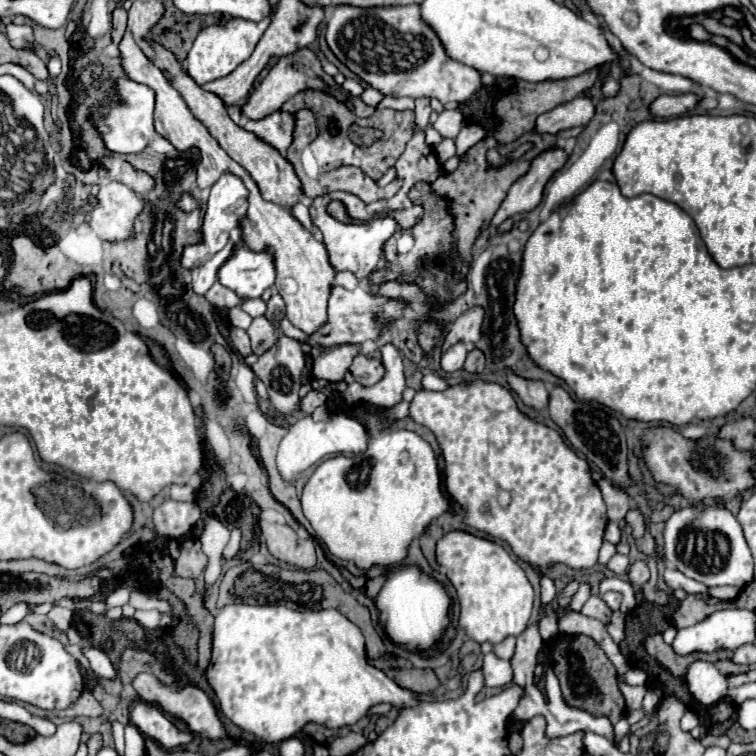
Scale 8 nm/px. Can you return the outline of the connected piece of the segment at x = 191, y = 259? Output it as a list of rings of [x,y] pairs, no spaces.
[[[222,174],[220,176],[220,180],[210,190],[204,222],[202,222],[202,228],[200,228],[200,240],[194,242],[194,244],[188,244],[182,252],[180,262],[184,264],[184,268],[192,270],[196,266],[202,266],[212,254],[216,254],[218,250],[222,250],[226,246],[226,242],[230,238],[230,230],[238,228],[240,218],[246,214],[246,206],[248,206],[246,196],[248,196],[248,190],[246,190],[246,186],[242,184],[240,178],[236,178],[232,174]]]

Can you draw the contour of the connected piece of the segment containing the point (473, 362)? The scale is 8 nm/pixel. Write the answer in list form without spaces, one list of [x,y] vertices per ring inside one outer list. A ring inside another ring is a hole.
[[[472,350],[464,362],[464,370],[470,374],[480,374],[484,370],[484,354],[480,350]]]

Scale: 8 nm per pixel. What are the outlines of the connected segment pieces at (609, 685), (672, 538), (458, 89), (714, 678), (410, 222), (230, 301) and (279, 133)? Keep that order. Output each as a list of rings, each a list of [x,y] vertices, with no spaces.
[[[576,636],[572,642],[554,640],[552,644],[552,670],[560,680],[562,698],[568,706],[586,710],[592,716],[606,716],[612,724],[620,718],[626,718],[626,702],[622,692],[618,690],[616,670],[604,650],[588,636]]]
[[[692,504],[676,510],[664,526],[664,556],[684,576],[706,586],[738,586],[752,582],[752,554],[744,540],[740,522],[722,504]]]
[[[336,6],[326,28],[326,42],[336,58],[354,72],[368,86],[376,88],[382,96],[392,98],[438,98],[442,104],[448,102],[466,102],[482,86],[482,74],[476,68],[468,68],[456,60],[448,60],[444,44],[424,20],[420,20],[420,6],[388,6],[388,8],[354,8],[354,6]]]
[[[694,662],[686,674],[686,686],[698,702],[712,706],[726,696],[728,680],[714,668],[712,662]]]
[[[412,206],[410,210],[390,212],[389,216],[400,224],[400,228],[410,228],[410,226],[414,226],[422,218],[422,208],[420,206]]]
[[[216,282],[204,296],[216,308],[228,308],[230,310],[230,308],[234,308],[234,306],[240,304],[240,298],[232,290],[224,288],[220,282]]]
[[[240,106],[230,108],[230,116],[232,120],[240,118],[242,120],[242,128],[252,132],[254,136],[260,136],[260,140],[264,140],[266,144],[272,144],[272,148],[276,148],[282,156],[286,154],[286,148],[292,142],[292,130],[294,130],[294,116],[290,112],[282,112],[278,110],[276,114],[270,114],[262,120],[248,120],[240,114]]]

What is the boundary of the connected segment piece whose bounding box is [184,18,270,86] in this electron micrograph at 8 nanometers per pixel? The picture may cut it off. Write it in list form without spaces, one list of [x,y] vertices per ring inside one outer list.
[[[234,18],[224,26],[204,28],[196,36],[194,46],[188,52],[188,58],[184,60],[184,70],[200,86],[206,84],[206,82],[212,82],[212,80],[218,80],[218,78],[224,78],[224,76],[232,74],[254,52],[256,44],[258,44],[260,36],[264,34],[264,30],[268,28],[268,24],[270,24],[270,18],[264,18],[260,22],[246,22],[246,20],[240,20],[240,18]]]

